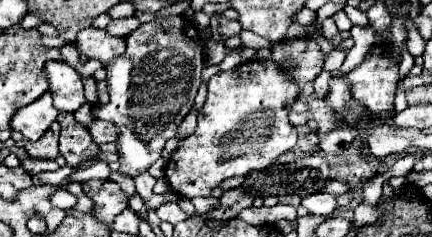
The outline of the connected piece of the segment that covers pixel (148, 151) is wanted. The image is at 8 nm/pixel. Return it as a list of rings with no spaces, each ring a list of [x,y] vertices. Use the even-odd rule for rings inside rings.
[[[167,17],[167,19],[153,19],[149,23],[143,23],[137,33],[129,33],[127,37],[127,51],[121,57],[115,57],[105,65],[107,71],[107,89],[111,95],[111,101],[107,105],[93,105],[93,117],[111,121],[117,127],[117,153],[119,157],[119,171],[125,175],[139,175],[147,171],[159,157],[165,147],[165,143],[177,133],[179,123],[187,117],[187,113],[193,107],[193,99],[197,95],[197,89],[201,85],[201,71],[205,67],[203,61],[203,41],[195,27],[191,27],[187,17]],[[121,149],[133,149],[133,153],[125,153]]]

